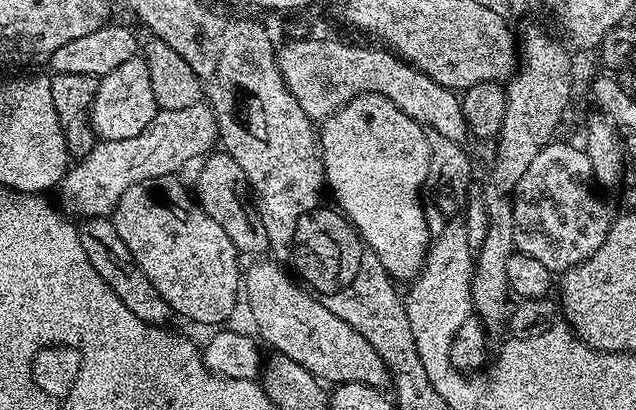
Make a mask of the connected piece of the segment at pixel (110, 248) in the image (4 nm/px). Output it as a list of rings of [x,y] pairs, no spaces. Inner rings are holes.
[[[84,217],[78,222],[77,228],[81,247],[85,247],[85,255],[89,255],[89,263],[93,263],[97,275],[105,279],[105,283],[114,291],[117,299],[121,299],[121,303],[125,303],[125,307],[129,307],[129,311],[133,311],[133,315],[137,315],[137,319],[141,319],[149,327],[166,326],[166,321],[172,320],[173,317],[169,303],[161,299],[157,287],[153,287],[145,271],[139,269],[129,247],[125,247],[121,235],[117,235],[114,220],[111,217]]]

